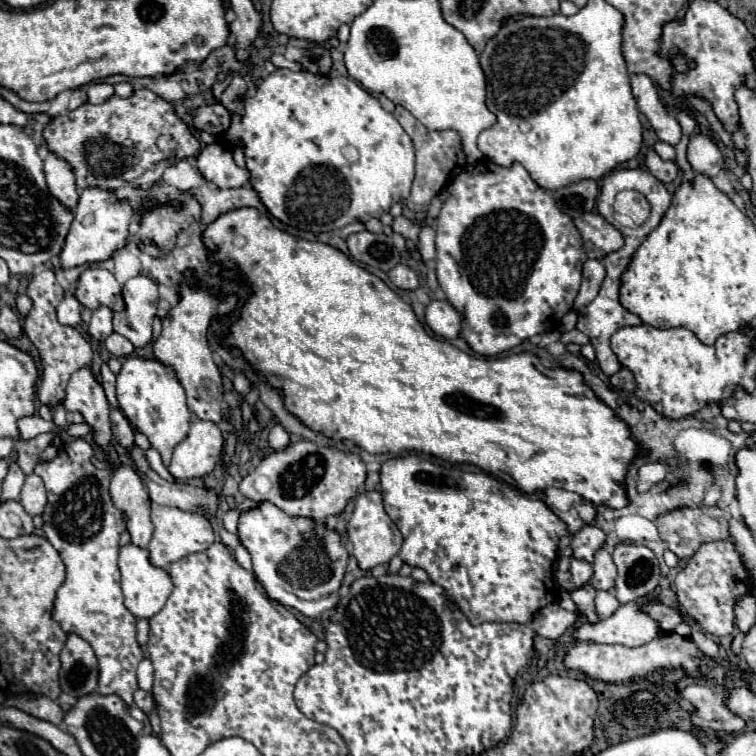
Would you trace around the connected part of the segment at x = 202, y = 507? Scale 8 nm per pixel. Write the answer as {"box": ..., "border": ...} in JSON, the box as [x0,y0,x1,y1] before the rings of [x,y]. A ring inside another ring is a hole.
{"box":[129,445,219,517],"border":[[[133,445],[129,449],[131,461],[135,469],[143,475],[143,481],[147,485],[149,497],[153,503],[177,507],[189,513],[201,513],[205,517],[215,517],[219,509],[219,493],[211,487],[193,487],[193,485],[173,485],[165,479],[161,479],[147,463],[145,451],[139,445]]]}

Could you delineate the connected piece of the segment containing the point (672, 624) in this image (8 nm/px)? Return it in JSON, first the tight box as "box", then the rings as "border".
{"box":[639,599,683,633],"border":[[[653,599],[649,603],[643,603],[639,609],[645,611],[653,621],[657,621],[661,631],[665,631],[665,633],[671,633],[683,621],[683,617],[681,617],[681,613],[677,609],[673,609],[669,605],[663,605],[657,599]]]}

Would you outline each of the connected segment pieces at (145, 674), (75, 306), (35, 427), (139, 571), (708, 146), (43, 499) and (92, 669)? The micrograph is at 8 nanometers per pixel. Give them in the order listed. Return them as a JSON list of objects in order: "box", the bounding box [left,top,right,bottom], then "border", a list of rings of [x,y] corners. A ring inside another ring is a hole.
[{"box":[137,659,153,691],"border":[[[143,659],[137,667],[137,679],[139,679],[139,687],[143,691],[151,691],[153,687],[153,665],[149,659]]]},{"box":[57,295,81,327],"border":[[[65,295],[65,299],[57,307],[57,317],[61,325],[75,327],[81,321],[81,305],[73,295]]]},{"box":[19,415,55,441],"border":[[[31,415],[31,417],[21,417],[19,419],[19,433],[21,433],[21,439],[23,441],[33,439],[39,433],[53,431],[53,427],[55,427],[53,421],[43,421],[39,415]]]},{"box":[119,543,173,619],"border":[[[133,543],[119,549],[119,569],[121,569],[121,587],[123,587],[125,607],[137,619],[151,619],[153,615],[157,615],[165,607],[165,603],[173,591],[173,583],[171,583],[167,571],[153,567],[149,563],[147,549],[141,549]]]},{"box":[687,135,723,177],"border":[[[693,135],[687,147],[687,161],[695,173],[715,177],[723,169],[723,155],[719,147],[703,135]]]},{"box":[19,473,47,515],"border":[[[31,473],[25,479],[25,485],[21,489],[21,499],[19,503],[23,505],[23,509],[29,515],[41,515],[45,505],[47,505],[47,491],[45,491],[45,483],[39,475]]]},{"box":[61,635,97,699],"border":[[[69,635],[65,647],[61,649],[61,689],[63,693],[81,699],[93,691],[97,691],[97,657],[91,645],[77,637]]]}]

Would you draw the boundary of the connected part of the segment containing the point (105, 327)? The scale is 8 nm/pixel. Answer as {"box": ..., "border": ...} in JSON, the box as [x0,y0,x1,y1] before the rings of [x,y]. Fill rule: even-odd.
{"box":[89,307,113,341],"border":[[[99,307],[93,311],[93,317],[89,321],[89,333],[97,339],[97,341],[105,341],[111,333],[113,333],[113,325],[111,325],[111,315],[113,311],[109,307]]]}

